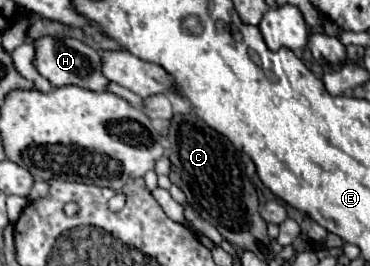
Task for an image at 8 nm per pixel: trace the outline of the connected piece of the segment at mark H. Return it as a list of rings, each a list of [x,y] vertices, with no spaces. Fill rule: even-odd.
[[[44,35],[34,41],[34,51],[34,67],[56,87],[78,85],[90,91],[104,91],[108,85],[108,79],[100,73],[100,53],[74,37],[58,39],[52,35]]]

